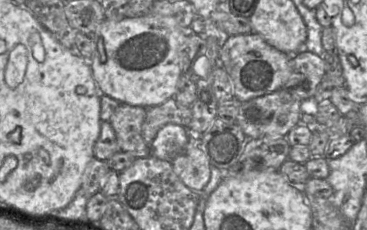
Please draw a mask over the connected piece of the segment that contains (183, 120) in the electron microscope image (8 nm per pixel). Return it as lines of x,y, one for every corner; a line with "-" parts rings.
168,99
164,103
147,109
142,125
142,136
145,143
151,147
158,131
166,124
177,124
187,130
192,119
190,107
183,107
175,100

